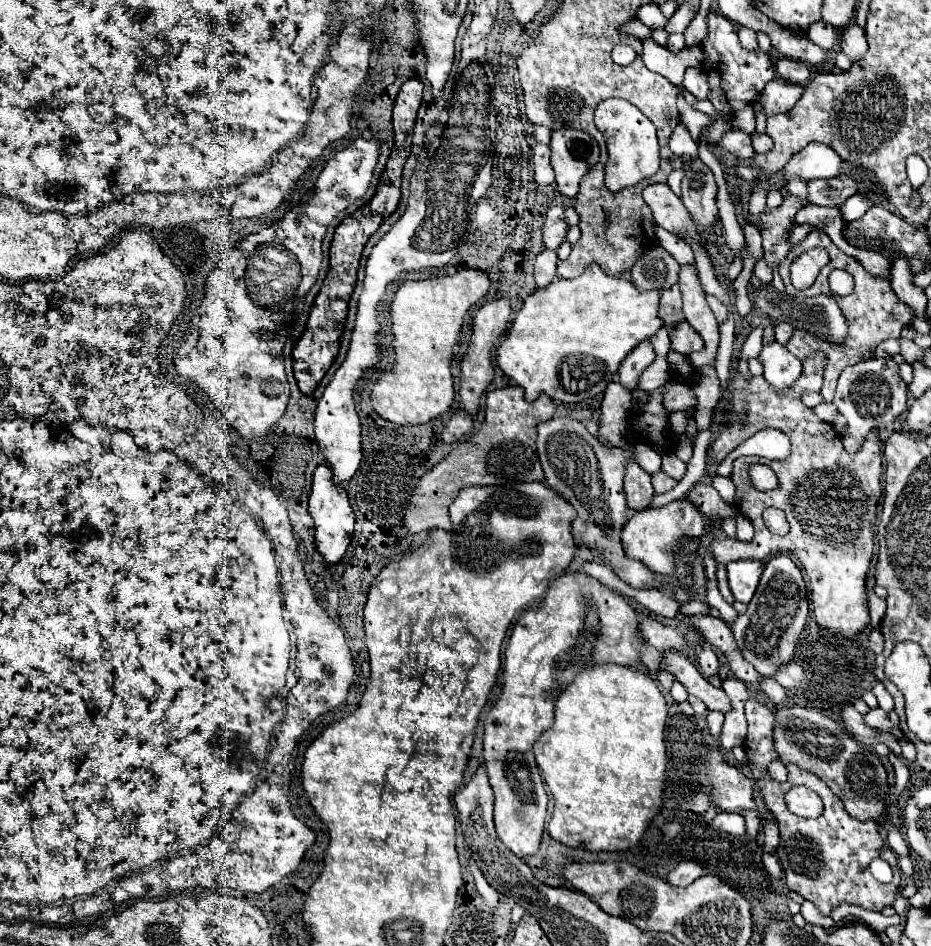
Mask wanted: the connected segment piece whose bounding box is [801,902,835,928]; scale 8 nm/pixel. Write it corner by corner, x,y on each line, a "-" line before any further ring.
803,902
801,904
801,914
803,914
803,918
809,922
809,924
819,924
819,926
823,926
823,928
831,928
835,922
833,922
833,918
825,918
811,902

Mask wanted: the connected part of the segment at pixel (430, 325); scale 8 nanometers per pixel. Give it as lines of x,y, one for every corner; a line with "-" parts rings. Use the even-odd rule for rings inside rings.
465,268
453,276
405,282
391,302
395,366
373,386
375,412
395,424
425,424
453,404
451,358
465,312
487,296
491,280
483,270

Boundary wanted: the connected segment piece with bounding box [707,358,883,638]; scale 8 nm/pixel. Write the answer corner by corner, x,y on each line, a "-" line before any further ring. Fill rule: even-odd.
809,358
809,362
803,362
803,374
797,380
797,386
793,386
793,390
785,390
785,392
773,392
773,388
765,382
763,376
743,378
739,372
735,372
733,380
729,382
727,398
729,398
732,409
735,410
729,412
731,420
725,424
725,428
719,432
719,436
711,442
707,456
713,462
720,463
731,450
735,450
743,440
747,440
761,428
777,428
777,430
785,432
793,444
793,450
791,450
789,458
785,458
785,460
765,460
765,458
759,458
759,460
757,458
739,458
737,460
737,466
733,468
733,474
731,474
731,480
737,488
735,506
745,518
749,518
753,522
755,538
751,542
729,542
727,552
719,552
719,554
715,552
713,556
717,562
727,564
727,562
745,560
745,558
767,560
775,554
787,554
800,568
809,585
817,624
821,624
823,628
827,628
831,632
837,632
845,638
853,638
869,624
865,578
867,578
867,568
873,558
873,538
875,538
873,530
875,530
875,520
877,520
877,502
881,498
881,480
879,478
881,478
881,446
883,446
883,442
881,442
877,430
871,430
869,436
865,438
863,446
855,454
849,454
843,448
843,440
839,434
835,434
833,426
819,420
815,416
815,412
801,402
803,392
819,392
821,390
823,366
825,366
825,362
821,362
821,358
-
743,418
747,420
745,424
741,424
-
751,462
771,466
779,478
779,488
773,492
755,492
755,488
751,486
751,482
747,478
747,464
751,464
-
769,506
781,508
787,514
787,522
791,524
791,534
775,536
767,529
761,514

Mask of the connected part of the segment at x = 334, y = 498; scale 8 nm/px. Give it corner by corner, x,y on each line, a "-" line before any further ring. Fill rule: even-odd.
323,462
315,470
313,490
309,496
309,514
315,520
315,546
317,546
317,550
323,554
323,558
327,562
335,564
343,558
347,546
351,544
353,528
355,528
355,514
351,510
347,490
333,482
333,470
329,470
329,468
331,466
327,462

